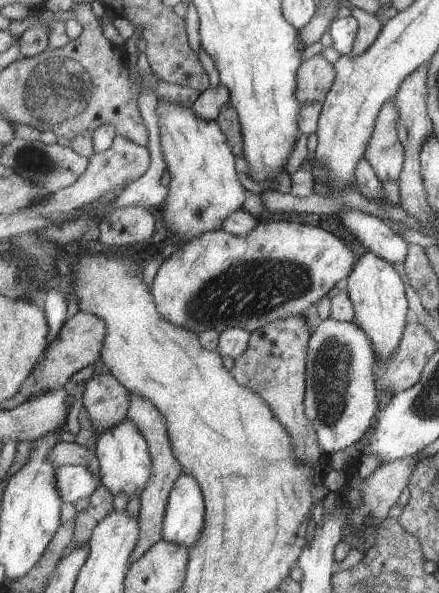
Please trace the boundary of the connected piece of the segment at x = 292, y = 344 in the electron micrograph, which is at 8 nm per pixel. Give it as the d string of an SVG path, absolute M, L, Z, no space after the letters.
M303 314L268 323L252 332L249 349L236 357L231 373L242 386L249 386L269 404L273 413L292 435L296 456L302 462L318 467L317 461L321 459L324 450L317 435L316 425L308 416L304 404L308 388L306 373L311 337L311 325Z

